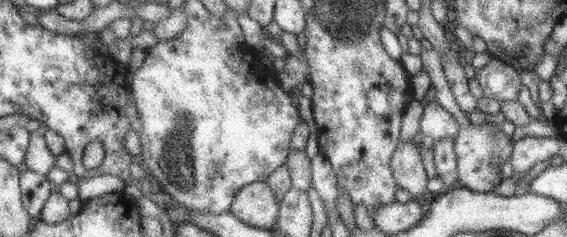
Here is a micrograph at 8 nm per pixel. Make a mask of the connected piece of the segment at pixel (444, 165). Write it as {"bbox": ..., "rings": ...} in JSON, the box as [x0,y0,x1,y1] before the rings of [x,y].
{"bbox":[434,138,458,189],"rings":[[[439,138],[434,145],[434,164],[443,185],[453,189],[458,182],[458,161],[454,138]]]}

